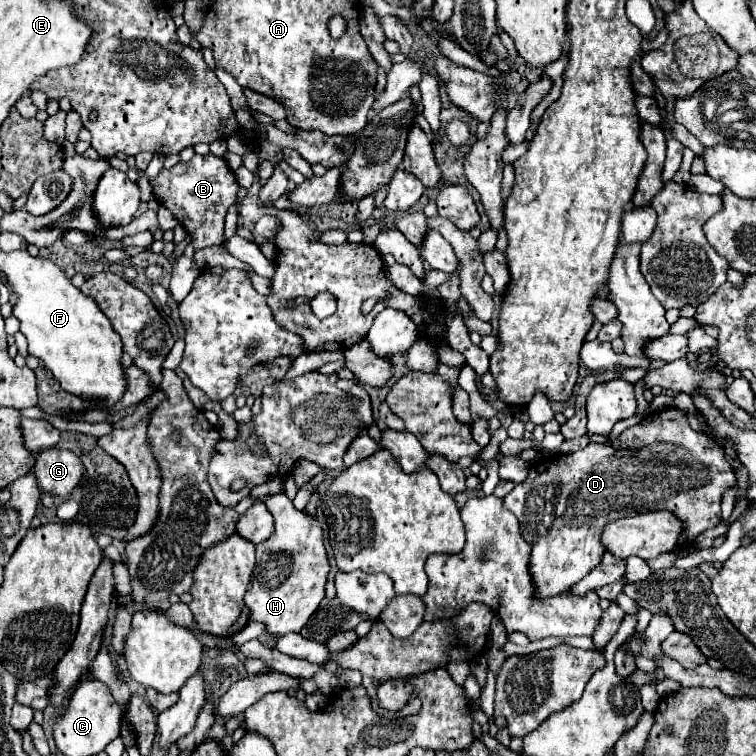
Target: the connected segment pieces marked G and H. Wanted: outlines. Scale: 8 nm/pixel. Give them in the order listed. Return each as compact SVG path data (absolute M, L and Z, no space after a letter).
M46 447L38 451L32 471L42 491L56 497L68 497L82 481L84 465L80 457L68 449Z
M270 495L266 499L266 505L270 513L274 515L276 531L264 543L256 545L256 569L252 573L248 591L244 595L244 603L250 609L252 621L262 623L270 635L282 637L286 633L300 633L300 629L306 625L310 615L318 609L320 601L324 599L324 583L326 583L330 565L328 565L326 549L322 543L322 529L314 517L306 515L304 511L296 511L292 501L286 495Z

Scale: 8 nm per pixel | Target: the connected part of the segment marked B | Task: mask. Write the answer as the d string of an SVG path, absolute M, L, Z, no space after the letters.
M212 153L194 155L190 161L180 161L172 169L162 169L154 179L150 179L150 185L154 197L174 213L188 233L192 233L192 245L196 251L224 243L224 217L228 207L236 203L240 187L222 157Z

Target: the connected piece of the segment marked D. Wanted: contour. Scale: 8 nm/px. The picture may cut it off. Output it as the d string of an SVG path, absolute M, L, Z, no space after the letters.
M674 407L646 415L640 423L622 431L612 443L590 443L576 453L540 459L530 467L532 473L526 477L526 481L516 485L504 497L504 507L516 515L524 539L532 543L530 573L538 597L542 599L564 593L602 561L604 545L600 537L610 521L626 515L640 515L644 511L672 509L684 525L684 531L678 539L678 546L684 546L692 543L702 531L720 523L722 493L736 483L736 475L730 463L724 459L724 449L720 449L706 433L692 431L684 419L684 413Z

